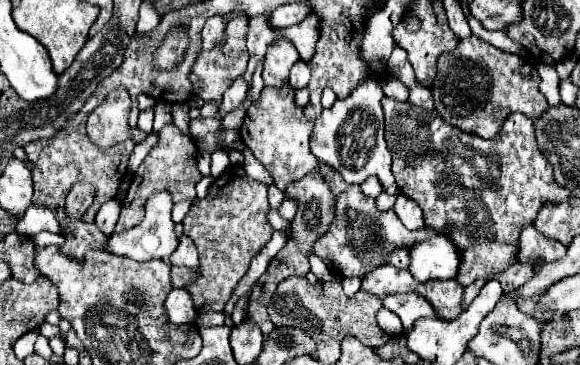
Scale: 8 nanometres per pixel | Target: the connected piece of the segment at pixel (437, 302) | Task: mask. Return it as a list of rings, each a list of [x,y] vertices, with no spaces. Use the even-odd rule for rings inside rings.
[[[455,279],[427,283],[427,300],[435,307],[440,320],[455,319],[462,313],[462,296],[463,287]]]

